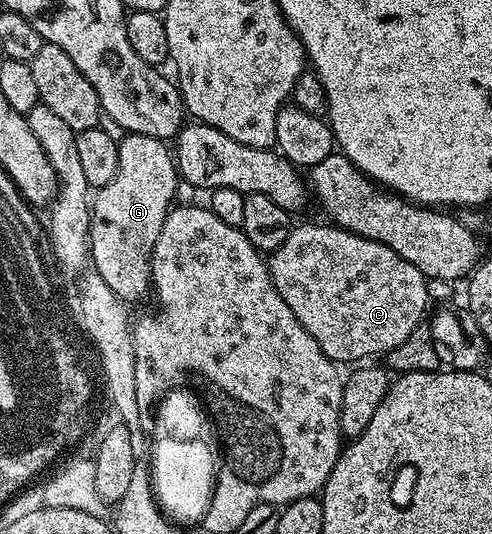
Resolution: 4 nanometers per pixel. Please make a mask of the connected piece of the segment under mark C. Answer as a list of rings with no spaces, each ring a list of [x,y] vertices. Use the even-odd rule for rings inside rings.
[[[329,222],[321,223],[291,227],[288,238],[284,238],[284,246],[277,248],[269,257],[270,277],[280,298],[288,302],[288,310],[292,310],[300,326],[304,326],[304,330],[316,338],[320,350],[324,350],[328,359],[362,362],[389,353],[400,346],[427,315],[426,276],[420,274],[412,262],[404,262],[396,250],[375,240],[345,232]]]

